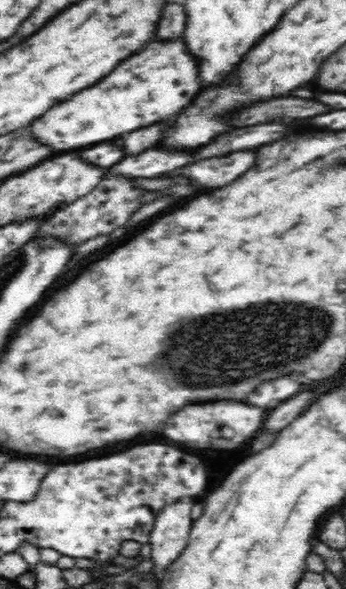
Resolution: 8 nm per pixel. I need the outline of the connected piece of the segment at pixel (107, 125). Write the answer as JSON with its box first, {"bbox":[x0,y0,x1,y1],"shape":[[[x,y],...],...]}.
{"bbox":[31,38,199,152],"shape":[[[183,38],[173,42],[151,42],[139,54],[123,60],[105,80],[53,106],[45,116],[33,122],[31,128],[45,144],[53,144],[57,152],[83,148],[167,120],[169,114],[181,112],[199,90],[199,62],[187,50]]]}

